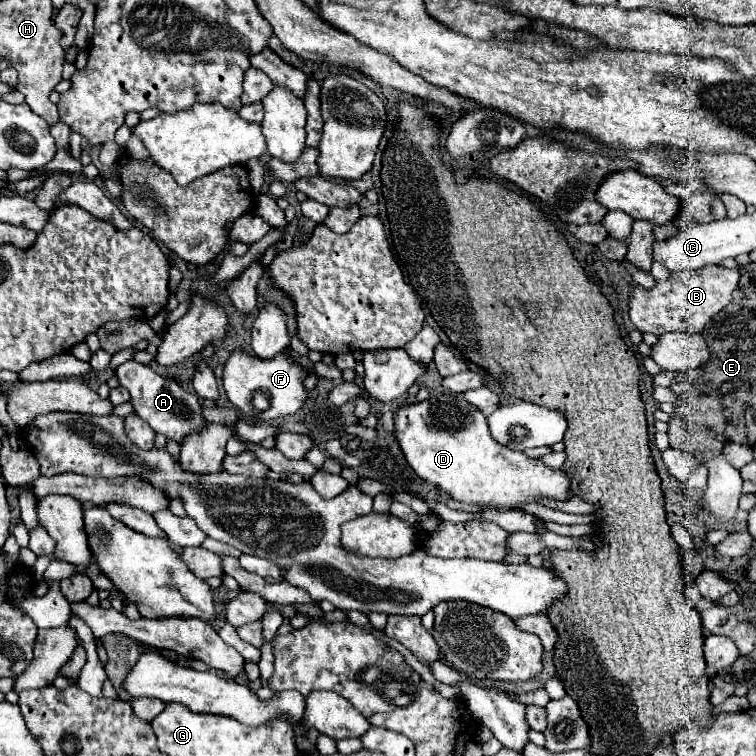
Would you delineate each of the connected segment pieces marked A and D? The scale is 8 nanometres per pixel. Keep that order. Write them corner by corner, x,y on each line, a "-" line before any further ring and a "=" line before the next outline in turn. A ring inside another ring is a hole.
124,362
116,368
116,376
120,380
120,386
124,386
130,392
130,402
134,406
134,412
142,416
158,434
176,440
178,444
196,432
202,432
206,428
206,420
202,418
202,404
196,394
182,388
176,380
168,378
162,382
162,376
152,372
152,368
140,364
140,362
=
452,394
406,404
396,414
394,434
410,468
454,500
494,510
522,510
522,504
538,504
546,498
564,502
572,496
566,472
498,444
490,436
488,420
482,410

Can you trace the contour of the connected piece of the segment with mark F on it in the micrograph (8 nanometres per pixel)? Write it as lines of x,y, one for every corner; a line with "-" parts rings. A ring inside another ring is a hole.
284,348
274,358
268,358
268,360
262,360
254,354
236,350
230,354
230,358
224,364
222,386
224,386
228,400
240,410
240,414
244,418
248,418
248,420
256,418
258,422
270,422
270,420
276,420
282,416
296,414
304,406
304,402
308,400
308,392
304,386
306,376
308,376
308,372
300,364
296,364
296,358
292,356
290,348
-
256,392
260,392
268,400
270,406
266,410
254,412
252,400
254,400

